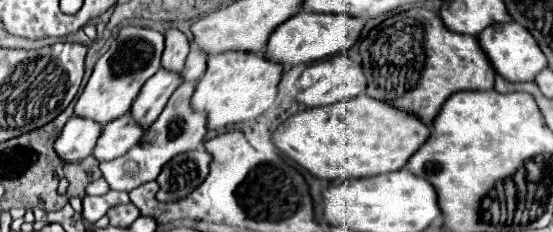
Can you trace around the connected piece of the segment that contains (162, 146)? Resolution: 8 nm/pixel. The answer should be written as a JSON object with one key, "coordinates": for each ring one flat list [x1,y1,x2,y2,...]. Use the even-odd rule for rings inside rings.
{"coordinates":[[182,82,182,86,176,88,176,92,170,96,164,112,160,114,160,118,148,128,146,136,142,138,140,146,134,146,132,150,128,150,124,156,118,156,110,162,100,164,102,176,108,182,110,190,122,190,122,192,130,192,146,182,156,180,156,176,160,174,162,166,176,154,188,152,198,148,198,144,202,144,206,132,208,132,208,116,204,112,196,112,190,106,190,96,196,88,196,82]]}

